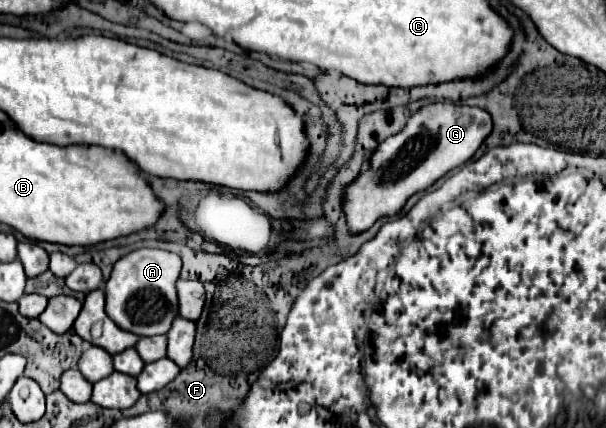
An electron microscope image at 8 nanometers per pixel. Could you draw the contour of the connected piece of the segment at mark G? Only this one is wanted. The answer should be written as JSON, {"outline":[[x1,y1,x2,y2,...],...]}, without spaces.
{"outline":[[445,102,417,110,399,134,387,138,367,154,359,178,345,188,343,212,351,232,365,232,379,218,395,216,413,194,427,190,449,170,465,164,489,132,491,116,481,108]]}

